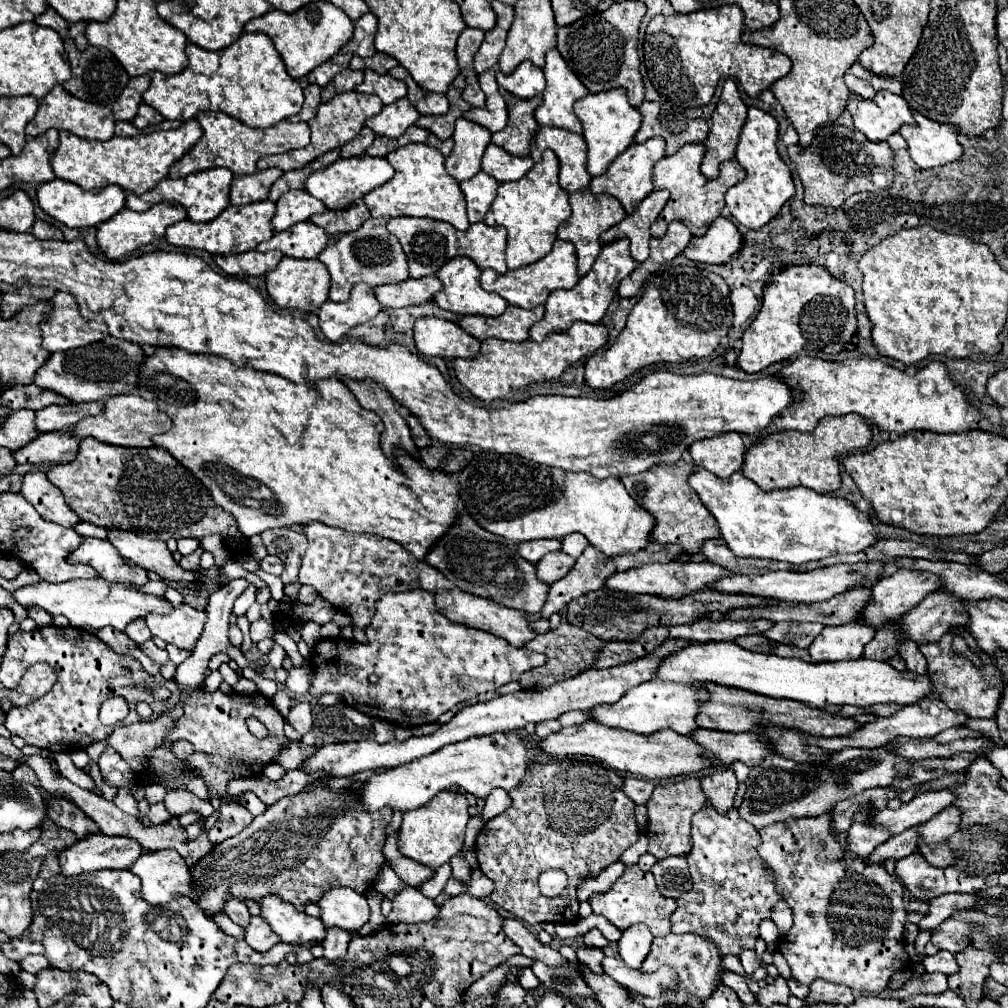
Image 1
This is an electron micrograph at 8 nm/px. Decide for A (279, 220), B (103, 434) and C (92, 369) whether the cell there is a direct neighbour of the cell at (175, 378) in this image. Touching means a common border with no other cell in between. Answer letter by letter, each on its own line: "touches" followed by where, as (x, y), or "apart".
A: apart
B: touches (162, 410)
C: touches (140, 369)

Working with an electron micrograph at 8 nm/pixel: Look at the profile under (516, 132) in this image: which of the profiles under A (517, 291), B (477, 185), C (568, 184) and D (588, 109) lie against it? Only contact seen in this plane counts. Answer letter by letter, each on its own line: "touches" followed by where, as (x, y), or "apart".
A: apart
B: apart
C: touches (531, 140)
D: apart

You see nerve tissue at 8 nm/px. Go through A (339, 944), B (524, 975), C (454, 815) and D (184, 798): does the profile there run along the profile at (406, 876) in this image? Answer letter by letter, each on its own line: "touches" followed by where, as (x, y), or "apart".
A: apart
B: apart
C: touches (411, 858)
D: apart

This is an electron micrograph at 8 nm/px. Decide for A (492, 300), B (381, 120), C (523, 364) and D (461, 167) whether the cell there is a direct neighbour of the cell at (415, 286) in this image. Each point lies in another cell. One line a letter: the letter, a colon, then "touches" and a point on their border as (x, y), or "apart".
A: touches (441, 285)
B: apart
C: apart
D: apart

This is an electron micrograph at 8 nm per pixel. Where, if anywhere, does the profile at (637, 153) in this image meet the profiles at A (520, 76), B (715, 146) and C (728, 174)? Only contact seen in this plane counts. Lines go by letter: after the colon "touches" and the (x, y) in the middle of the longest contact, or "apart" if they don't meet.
A: apart
B: apart
C: touches (653, 170)

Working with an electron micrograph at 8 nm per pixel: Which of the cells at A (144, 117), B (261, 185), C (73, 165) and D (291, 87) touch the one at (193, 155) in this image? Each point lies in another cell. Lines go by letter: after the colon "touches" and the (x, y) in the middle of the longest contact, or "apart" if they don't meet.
A: apart
B: touches (244, 174)
C: touches (188, 149)
D: touches (241, 121)

